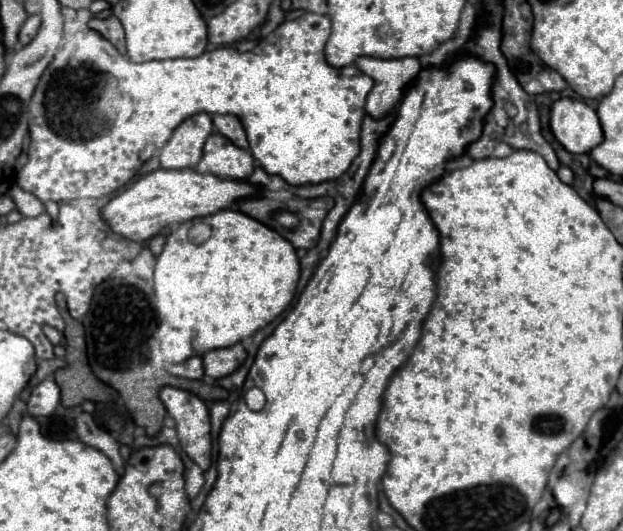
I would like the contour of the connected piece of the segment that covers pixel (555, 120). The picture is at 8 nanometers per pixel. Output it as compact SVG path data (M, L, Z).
M558 99L550 109L550 131L570 153L588 153L602 141L596 111L580 99Z

